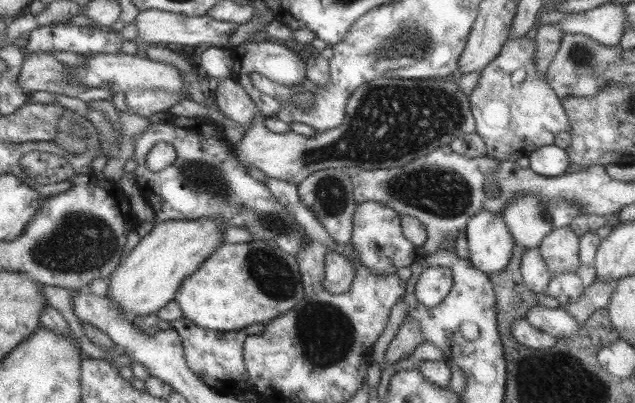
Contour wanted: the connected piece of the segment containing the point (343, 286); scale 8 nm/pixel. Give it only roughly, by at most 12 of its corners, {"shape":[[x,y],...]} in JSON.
{"shape":[[344,254],[324,259],[322,286],[332,294],[350,290],[356,271]]}

